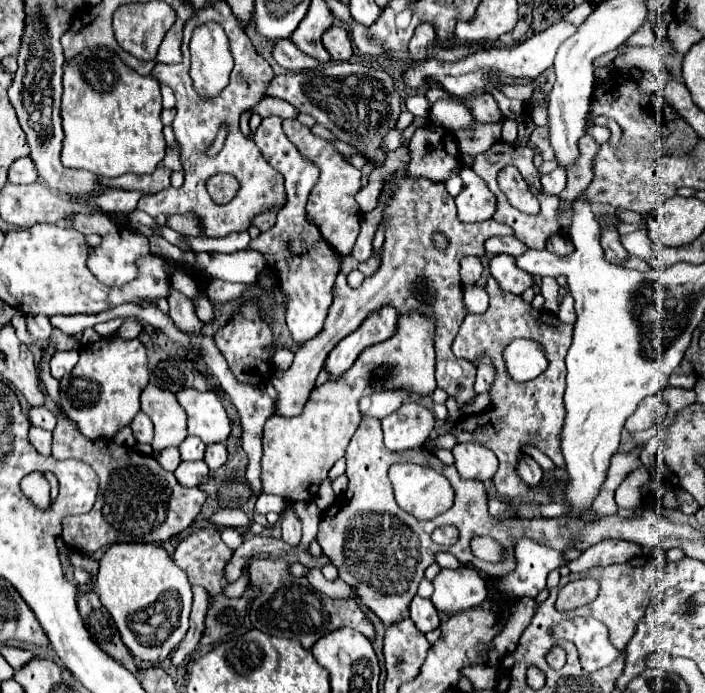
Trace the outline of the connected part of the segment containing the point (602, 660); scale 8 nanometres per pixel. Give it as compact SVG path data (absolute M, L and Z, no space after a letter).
M576 617L562 621L554 627L554 635L576 643L586 673L592 673L592 669L598 669L602 665L610 665L621 654L610 645L604 623L592 617Z

